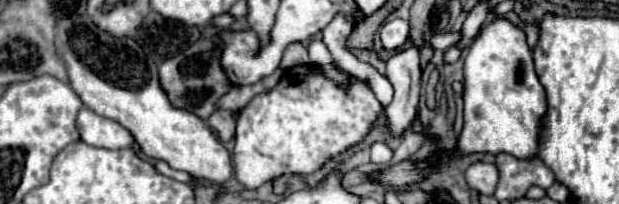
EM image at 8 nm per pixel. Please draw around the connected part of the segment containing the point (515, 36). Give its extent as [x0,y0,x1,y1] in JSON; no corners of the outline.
[458,18,546,158]

